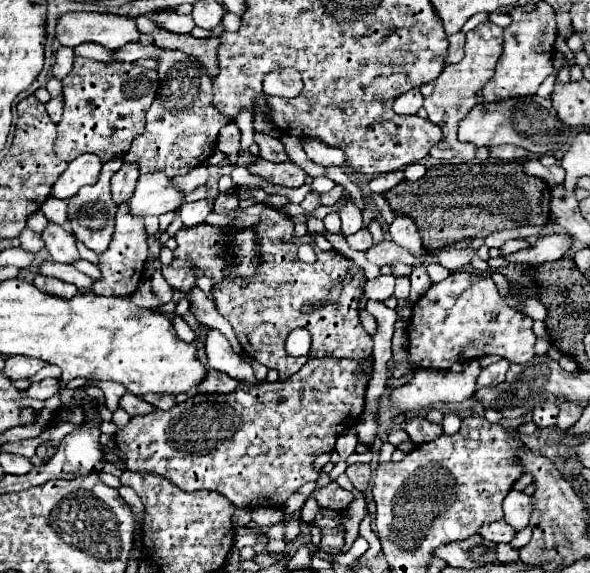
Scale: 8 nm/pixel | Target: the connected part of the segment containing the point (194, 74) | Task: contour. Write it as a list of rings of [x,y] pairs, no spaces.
[[[129,43],[127,47],[121,47],[119,51],[115,51],[115,57],[117,61],[135,61],[151,57],[157,61],[159,73],[159,91],[151,109],[147,111],[145,133],[133,139],[129,153],[123,155],[123,161],[139,163],[141,173],[159,171],[167,177],[185,175],[193,167],[205,163],[215,153],[219,129],[227,125],[227,119],[223,119],[223,115],[219,115],[219,111],[215,111],[211,103],[213,93],[207,67],[203,67],[195,57],[183,51],[161,49],[157,45],[145,47],[141,43]]]

